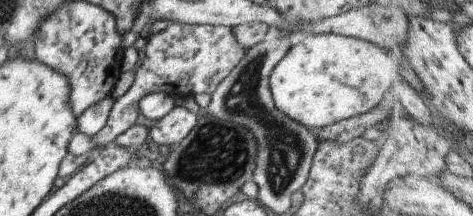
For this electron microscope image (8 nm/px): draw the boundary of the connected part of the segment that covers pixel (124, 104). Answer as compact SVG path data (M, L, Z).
M171 23L164 31L148 39L145 45L145 58L135 72L135 81L123 97L114 100L105 127L97 131L97 135L93 137L78 131L71 138L67 151L77 157L91 155L91 151L97 146L105 147L114 142L121 133L140 121L142 116L139 101L149 93L161 92L179 97L207 93L211 96L219 83L241 63L245 52L246 49L235 41L234 28L231 26Z

